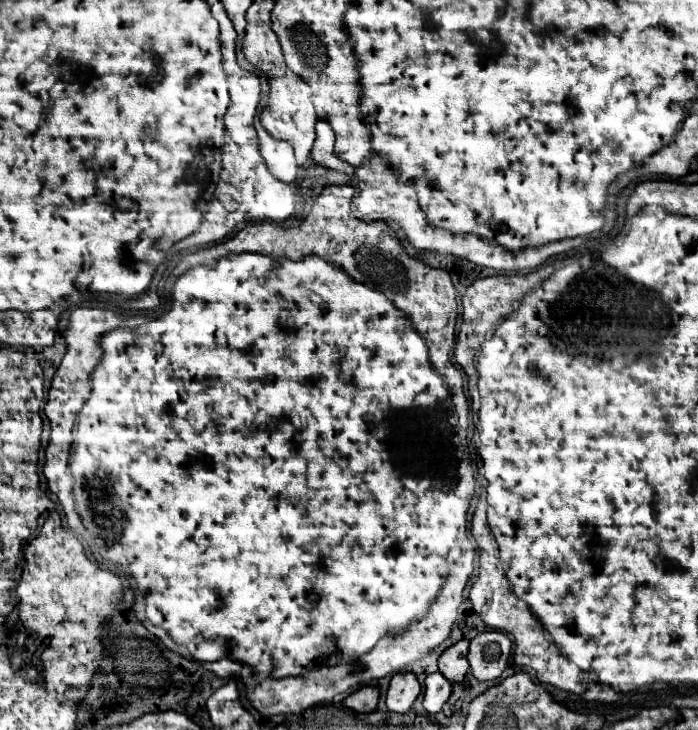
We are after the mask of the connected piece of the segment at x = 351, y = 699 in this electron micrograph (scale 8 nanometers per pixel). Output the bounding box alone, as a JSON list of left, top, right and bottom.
[342,687,378,713]

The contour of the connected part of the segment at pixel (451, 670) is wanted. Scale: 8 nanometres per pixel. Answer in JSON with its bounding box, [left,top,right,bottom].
[438,639,468,683]

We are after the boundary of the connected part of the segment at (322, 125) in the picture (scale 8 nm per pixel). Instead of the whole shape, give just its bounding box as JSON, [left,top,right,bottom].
[312,119,354,175]

